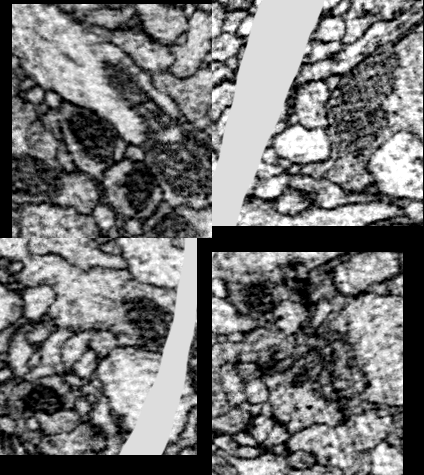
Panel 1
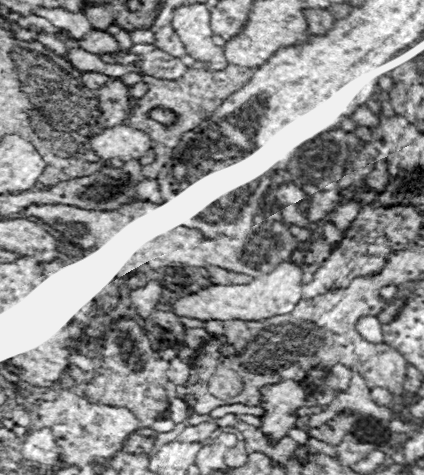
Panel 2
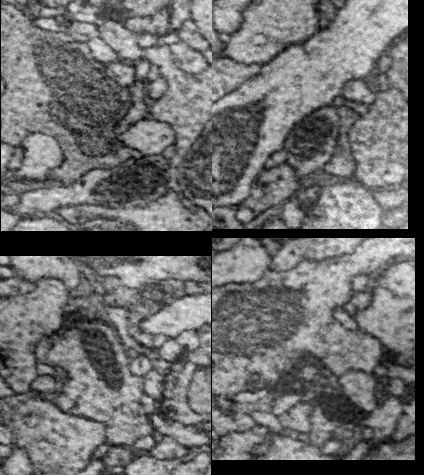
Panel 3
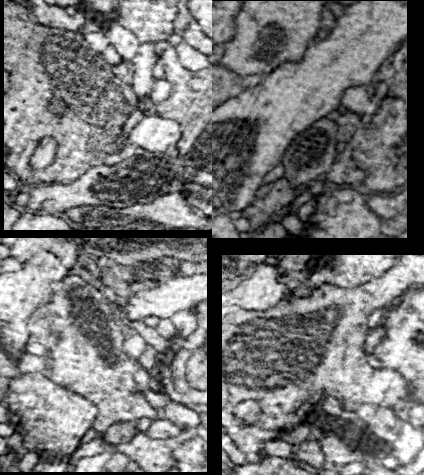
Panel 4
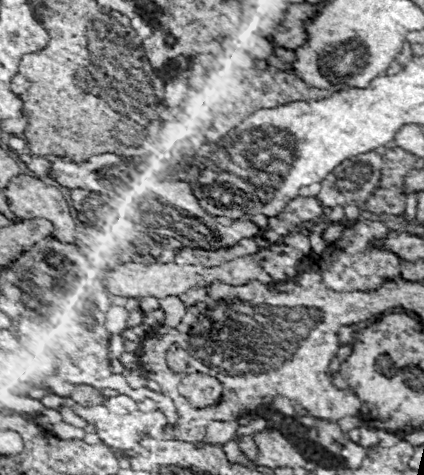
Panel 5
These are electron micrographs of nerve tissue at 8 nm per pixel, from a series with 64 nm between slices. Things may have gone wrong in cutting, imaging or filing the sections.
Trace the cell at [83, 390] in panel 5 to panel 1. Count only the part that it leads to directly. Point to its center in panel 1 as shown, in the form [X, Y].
[306, 461]

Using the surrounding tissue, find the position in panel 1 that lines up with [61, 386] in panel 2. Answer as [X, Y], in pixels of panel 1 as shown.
[373, 400]

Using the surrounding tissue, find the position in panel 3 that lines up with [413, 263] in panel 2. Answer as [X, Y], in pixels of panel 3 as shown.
[385, 249]

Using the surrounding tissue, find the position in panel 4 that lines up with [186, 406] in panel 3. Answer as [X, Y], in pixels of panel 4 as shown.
[182, 385]

